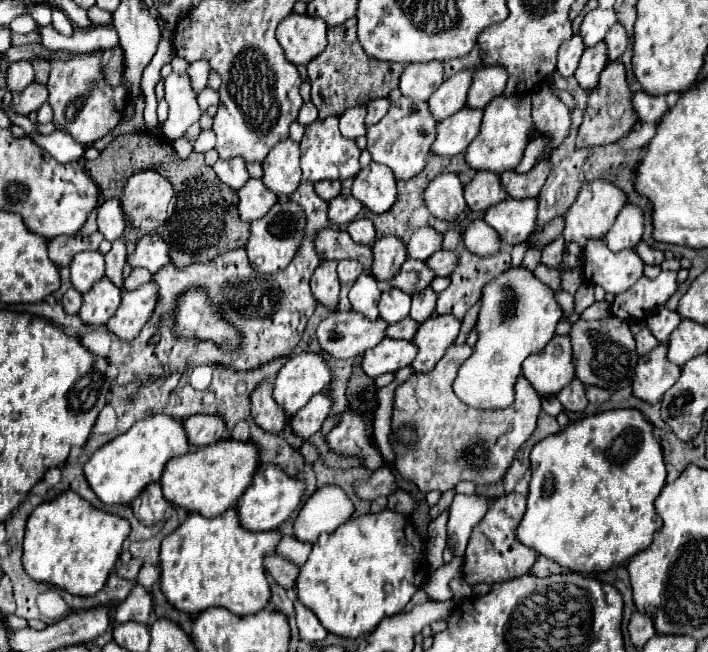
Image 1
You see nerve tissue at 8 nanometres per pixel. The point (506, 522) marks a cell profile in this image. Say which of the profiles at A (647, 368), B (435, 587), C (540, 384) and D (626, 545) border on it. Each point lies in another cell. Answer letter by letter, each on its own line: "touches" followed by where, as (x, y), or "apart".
A: apart
B: touches (462, 567)
C: apart
D: touches (517, 528)

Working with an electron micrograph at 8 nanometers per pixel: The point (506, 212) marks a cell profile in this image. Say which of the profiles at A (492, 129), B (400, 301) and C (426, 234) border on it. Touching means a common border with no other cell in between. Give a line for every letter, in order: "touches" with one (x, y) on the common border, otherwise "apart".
A: apart
B: apart
C: apart

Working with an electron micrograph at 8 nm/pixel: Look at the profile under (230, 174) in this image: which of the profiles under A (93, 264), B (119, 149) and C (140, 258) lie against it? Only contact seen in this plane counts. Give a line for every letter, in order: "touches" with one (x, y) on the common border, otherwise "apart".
A: apart
B: touches (221, 180)
C: apart

